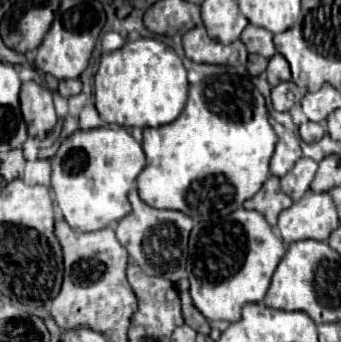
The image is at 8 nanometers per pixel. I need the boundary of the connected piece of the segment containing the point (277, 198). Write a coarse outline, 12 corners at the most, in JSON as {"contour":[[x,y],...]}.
{"contour":[[273,175],[245,209],[255,209],[275,227],[279,213],[293,203]]}

